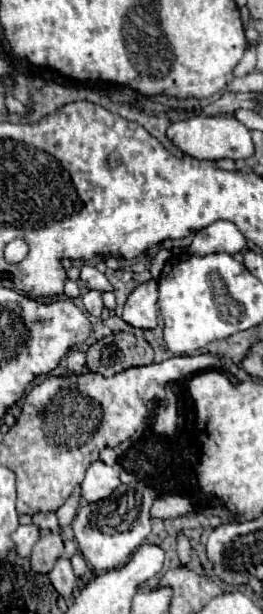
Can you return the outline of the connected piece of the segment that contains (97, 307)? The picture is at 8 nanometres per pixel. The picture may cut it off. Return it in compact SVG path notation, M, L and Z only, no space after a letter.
M87 291L85 295L81 295L81 301L83 301L83 307L87 309L89 315L101 317L103 301L101 301L101 293L99 291Z

